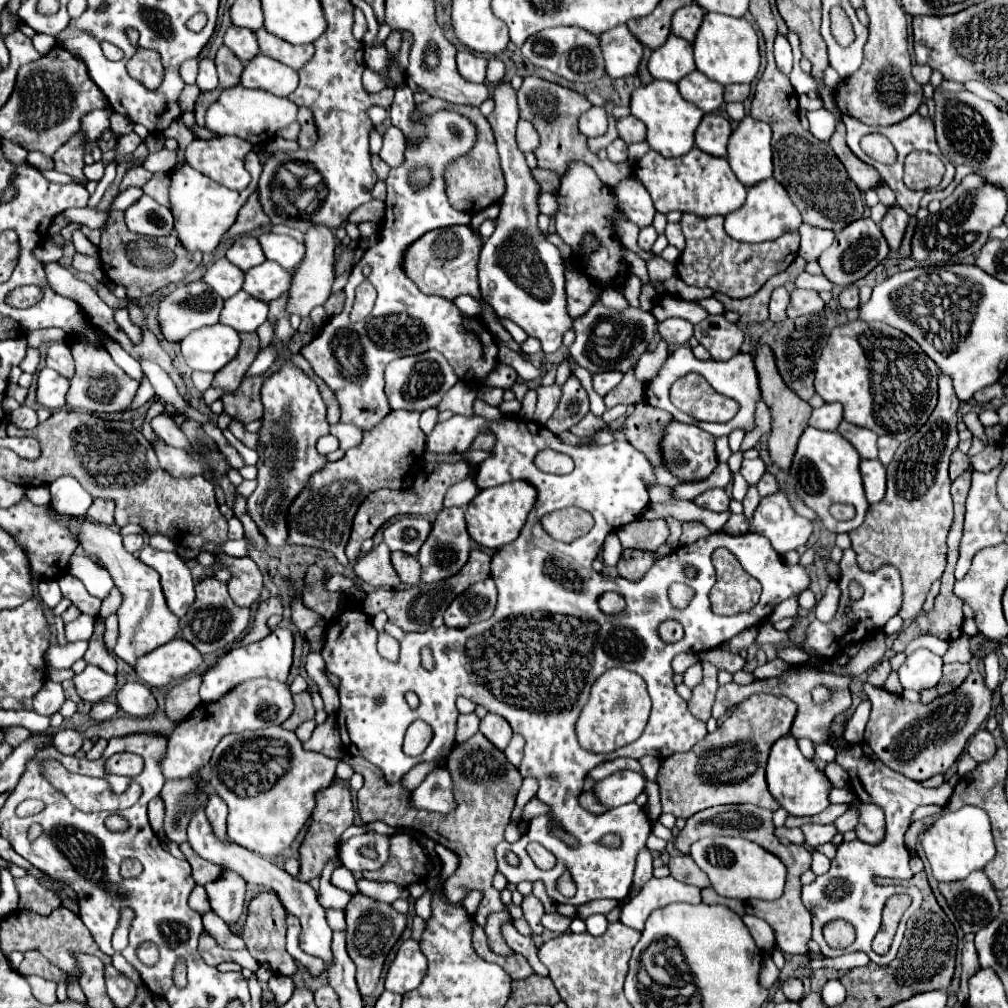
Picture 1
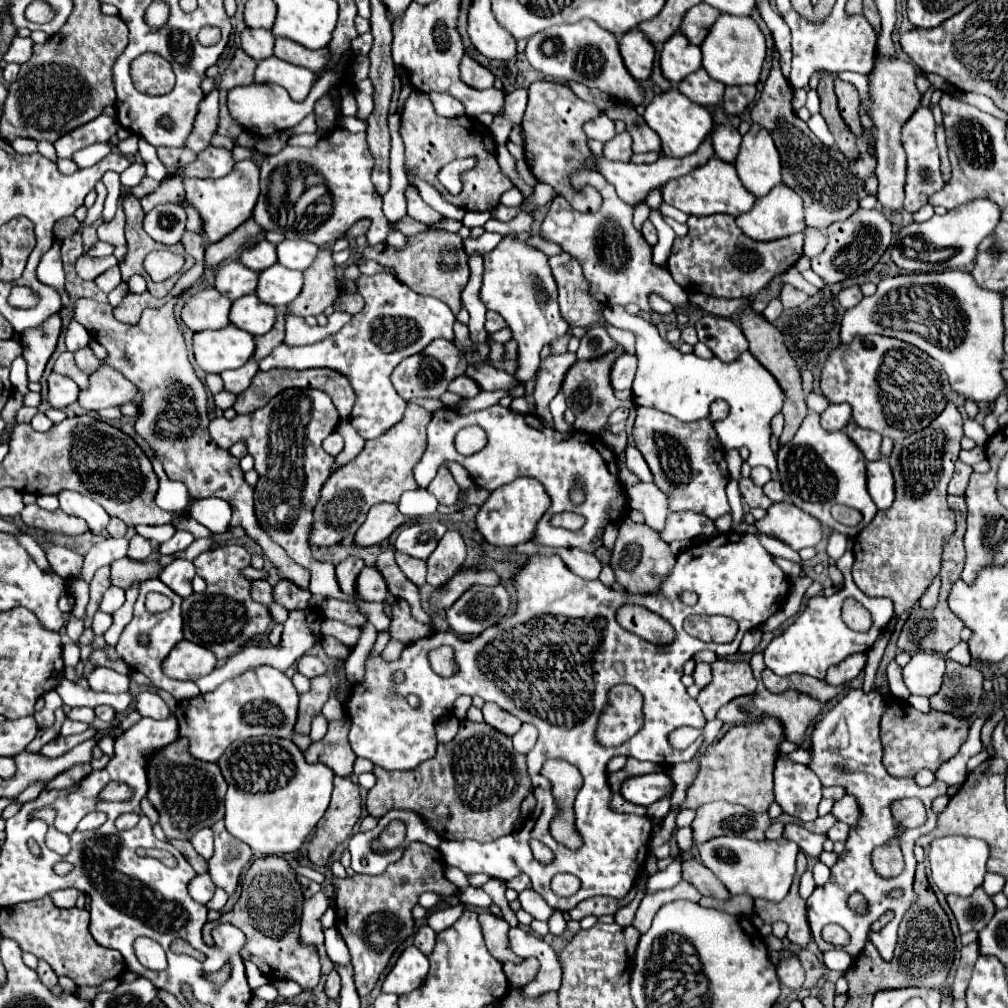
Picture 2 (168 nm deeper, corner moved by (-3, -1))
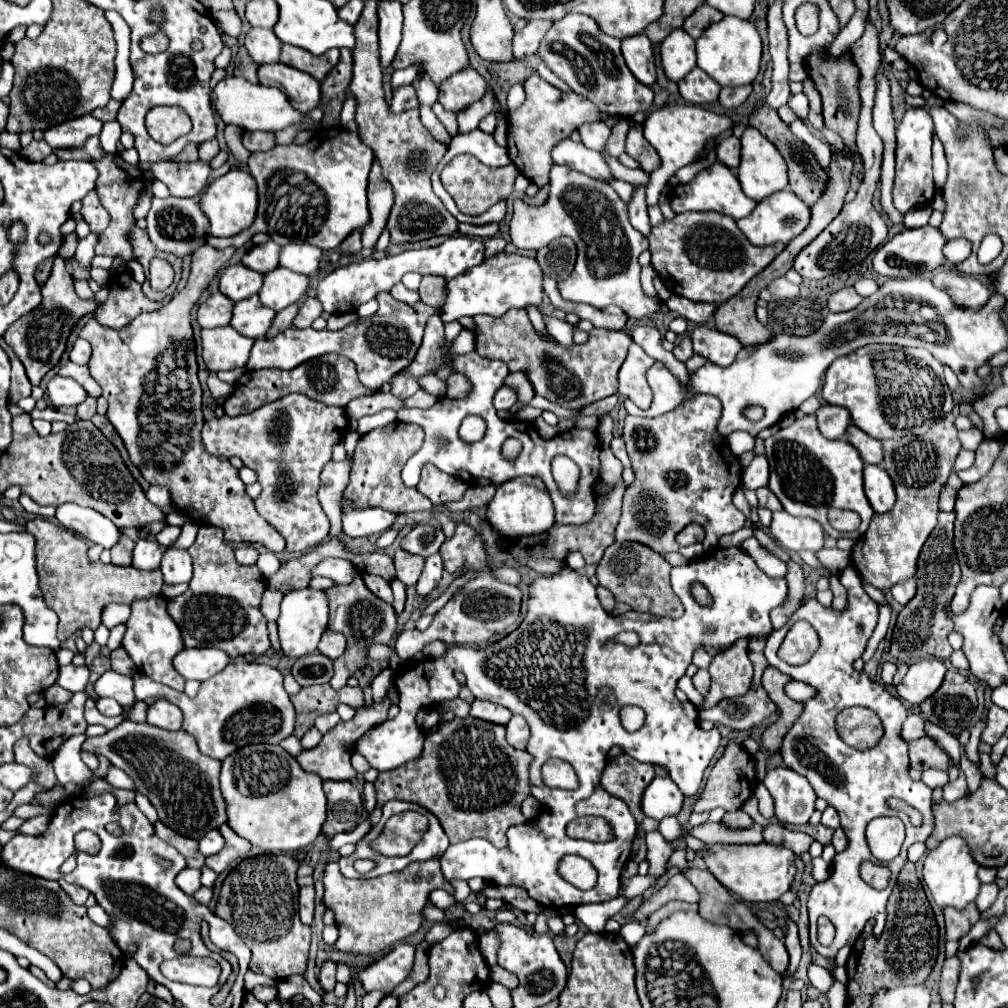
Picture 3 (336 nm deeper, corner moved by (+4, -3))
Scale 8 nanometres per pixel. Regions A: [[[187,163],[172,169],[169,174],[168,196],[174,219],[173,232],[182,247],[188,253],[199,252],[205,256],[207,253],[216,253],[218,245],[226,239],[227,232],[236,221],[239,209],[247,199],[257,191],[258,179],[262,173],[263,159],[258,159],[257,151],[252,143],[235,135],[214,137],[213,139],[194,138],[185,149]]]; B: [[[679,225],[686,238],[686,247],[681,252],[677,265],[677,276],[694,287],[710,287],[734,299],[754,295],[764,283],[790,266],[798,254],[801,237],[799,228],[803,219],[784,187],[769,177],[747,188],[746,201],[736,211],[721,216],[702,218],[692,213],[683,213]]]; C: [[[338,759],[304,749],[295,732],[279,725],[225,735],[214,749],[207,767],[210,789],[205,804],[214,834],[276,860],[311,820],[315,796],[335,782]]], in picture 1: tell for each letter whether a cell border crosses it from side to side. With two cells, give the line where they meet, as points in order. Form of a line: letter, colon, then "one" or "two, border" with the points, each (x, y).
A: two, border (254, 149), (244, 157), (244, 168), (250, 180), (241, 190), (229, 188), (187, 163)
B: two, border (725, 216), (722, 223), (725, 232), (744, 242), (761, 242), (798, 230)
C: two, border (210, 791), (214, 791), (227, 807), (227, 839)

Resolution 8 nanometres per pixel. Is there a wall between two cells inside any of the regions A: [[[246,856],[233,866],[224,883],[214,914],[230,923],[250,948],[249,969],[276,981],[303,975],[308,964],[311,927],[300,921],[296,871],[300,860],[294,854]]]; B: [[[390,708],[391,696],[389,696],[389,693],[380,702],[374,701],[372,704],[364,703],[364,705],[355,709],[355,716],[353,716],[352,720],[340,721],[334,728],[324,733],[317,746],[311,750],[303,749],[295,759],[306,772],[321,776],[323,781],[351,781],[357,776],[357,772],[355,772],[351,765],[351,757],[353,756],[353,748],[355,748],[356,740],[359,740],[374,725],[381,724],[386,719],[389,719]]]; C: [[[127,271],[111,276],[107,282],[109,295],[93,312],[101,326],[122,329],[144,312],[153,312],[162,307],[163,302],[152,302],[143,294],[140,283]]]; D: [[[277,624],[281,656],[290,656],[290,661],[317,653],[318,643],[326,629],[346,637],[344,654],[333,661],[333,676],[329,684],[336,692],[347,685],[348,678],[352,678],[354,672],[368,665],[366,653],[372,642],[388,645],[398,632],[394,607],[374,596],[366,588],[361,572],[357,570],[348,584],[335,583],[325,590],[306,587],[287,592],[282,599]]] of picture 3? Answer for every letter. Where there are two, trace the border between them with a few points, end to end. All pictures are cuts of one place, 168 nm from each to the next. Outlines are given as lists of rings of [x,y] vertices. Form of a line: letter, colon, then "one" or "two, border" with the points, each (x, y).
A: one
B: one
C: one
D: two, border (324, 590), (328, 608), (327, 628)

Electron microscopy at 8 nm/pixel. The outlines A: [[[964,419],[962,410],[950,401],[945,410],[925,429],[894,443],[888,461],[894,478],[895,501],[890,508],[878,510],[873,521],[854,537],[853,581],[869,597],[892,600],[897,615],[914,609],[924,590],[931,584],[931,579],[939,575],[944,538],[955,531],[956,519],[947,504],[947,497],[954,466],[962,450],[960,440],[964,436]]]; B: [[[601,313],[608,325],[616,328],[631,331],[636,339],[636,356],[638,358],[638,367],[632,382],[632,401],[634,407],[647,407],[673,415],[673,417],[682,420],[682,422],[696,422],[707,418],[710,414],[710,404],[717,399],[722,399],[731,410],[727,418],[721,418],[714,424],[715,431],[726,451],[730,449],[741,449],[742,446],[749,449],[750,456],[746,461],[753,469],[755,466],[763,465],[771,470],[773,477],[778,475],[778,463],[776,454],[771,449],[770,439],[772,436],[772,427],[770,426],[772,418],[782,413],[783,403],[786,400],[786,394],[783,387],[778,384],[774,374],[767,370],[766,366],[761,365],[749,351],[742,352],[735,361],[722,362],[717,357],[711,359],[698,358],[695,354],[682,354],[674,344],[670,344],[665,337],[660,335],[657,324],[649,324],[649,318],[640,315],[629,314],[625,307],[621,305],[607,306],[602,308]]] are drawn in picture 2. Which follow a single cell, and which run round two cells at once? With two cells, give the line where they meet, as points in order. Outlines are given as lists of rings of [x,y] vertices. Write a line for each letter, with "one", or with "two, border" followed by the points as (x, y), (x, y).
A: one
B: one

